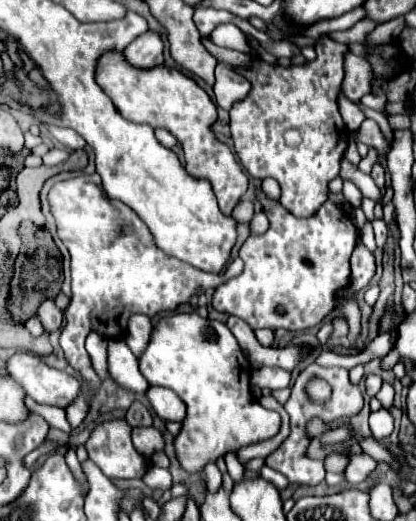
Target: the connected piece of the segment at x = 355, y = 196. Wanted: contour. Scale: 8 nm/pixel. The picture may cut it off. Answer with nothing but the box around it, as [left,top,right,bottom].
[342,181,364,209]

